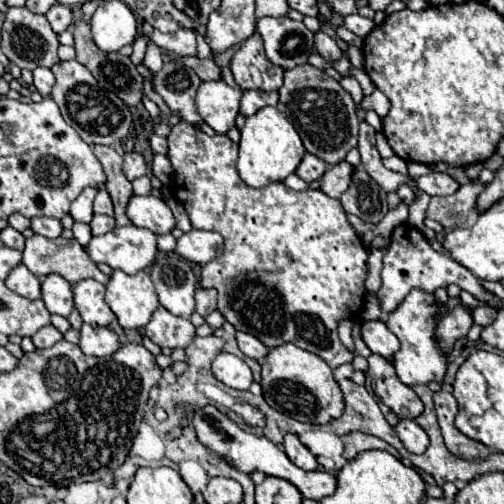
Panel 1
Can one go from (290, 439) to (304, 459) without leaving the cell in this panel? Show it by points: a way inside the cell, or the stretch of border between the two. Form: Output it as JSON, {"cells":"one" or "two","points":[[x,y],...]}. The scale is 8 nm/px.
{"cells":"one","points":[[303,455]]}

